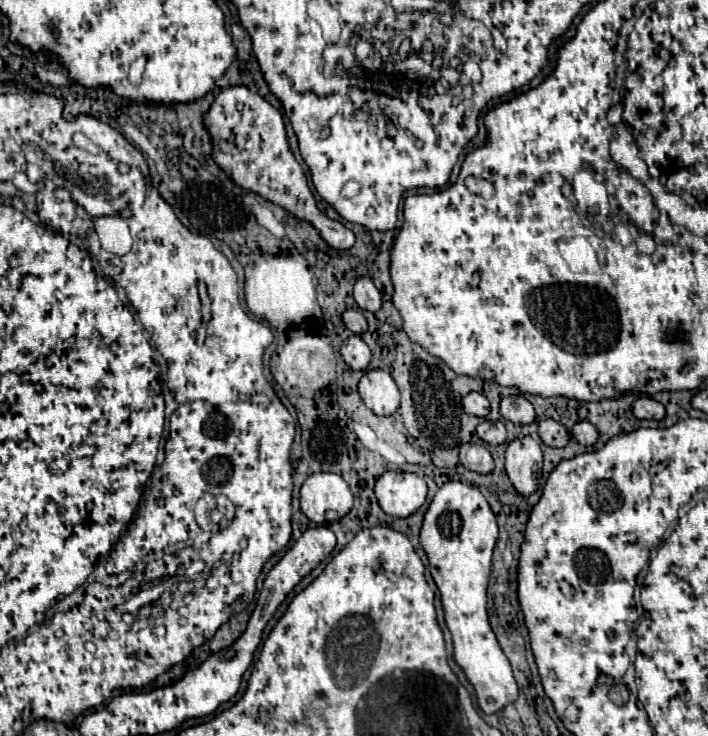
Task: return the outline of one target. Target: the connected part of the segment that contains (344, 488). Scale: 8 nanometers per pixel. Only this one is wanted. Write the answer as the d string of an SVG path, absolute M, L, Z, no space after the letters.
M311 474L301 486L301 512L317 524L325 524L323 514L335 510L343 518L353 508L353 494L339 474Z

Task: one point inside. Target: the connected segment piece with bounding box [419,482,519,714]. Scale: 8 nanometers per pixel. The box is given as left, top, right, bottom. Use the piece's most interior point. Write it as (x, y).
(459, 532)

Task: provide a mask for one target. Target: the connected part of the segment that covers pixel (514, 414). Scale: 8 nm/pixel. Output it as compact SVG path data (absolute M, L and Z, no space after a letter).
M507 396L501 400L501 416L505 420L511 420L517 426L533 424L535 422L535 410L531 402L523 396Z

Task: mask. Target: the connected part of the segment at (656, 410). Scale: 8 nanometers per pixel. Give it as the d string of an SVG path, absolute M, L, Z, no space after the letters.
M643 396L633 404L633 414L639 420L657 420L659 422L665 418L665 406L649 396Z

